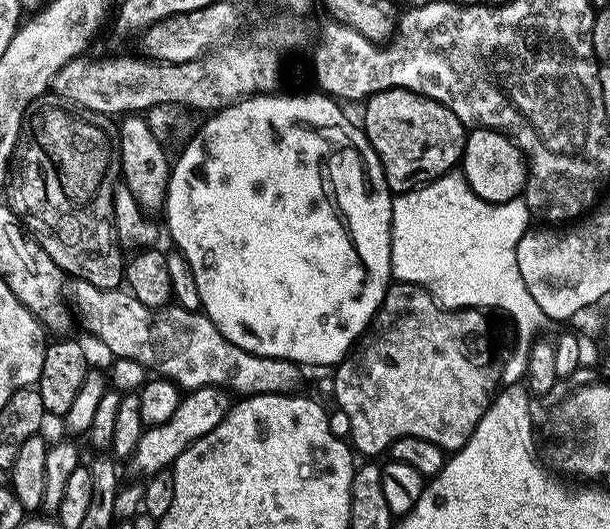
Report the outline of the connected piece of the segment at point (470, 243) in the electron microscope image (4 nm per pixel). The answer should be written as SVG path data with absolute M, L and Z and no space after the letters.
M451 170L421 188L397 193L392 206L390 241L390 274L395 281L422 285L447 310L499 308L514 319L514 324L518 327L518 345L507 358L506 365L500 368L500 380L503 385L519 383L527 375L530 348L536 341L536 334L542 327L547 327L548 321L544 310L536 306L536 298L528 294L528 286L524 286L524 278L520 278L520 266L502 264L502 260L486 260L486 202L472 191L466 177Z

